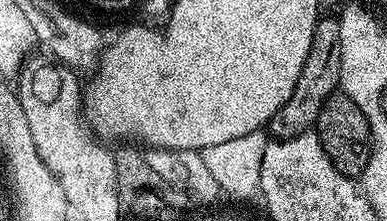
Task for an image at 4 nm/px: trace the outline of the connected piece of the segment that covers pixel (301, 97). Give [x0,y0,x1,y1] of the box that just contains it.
[268,19,340,139]

